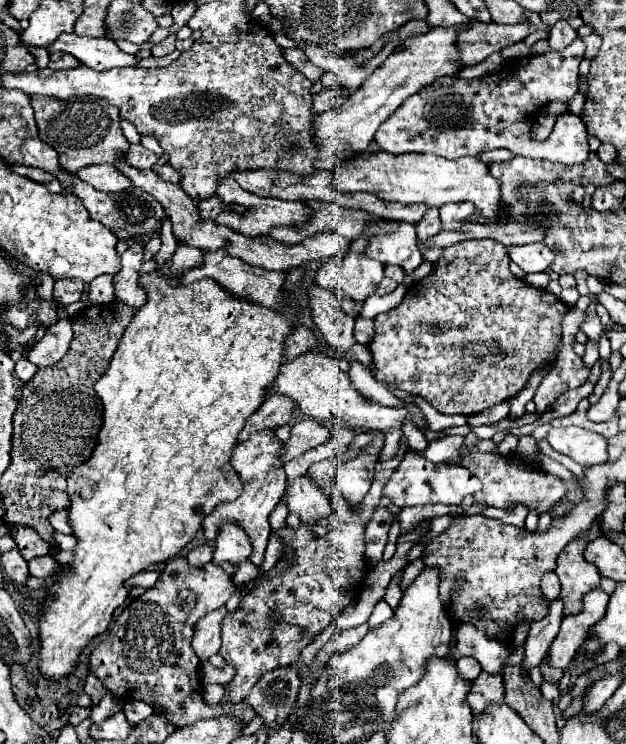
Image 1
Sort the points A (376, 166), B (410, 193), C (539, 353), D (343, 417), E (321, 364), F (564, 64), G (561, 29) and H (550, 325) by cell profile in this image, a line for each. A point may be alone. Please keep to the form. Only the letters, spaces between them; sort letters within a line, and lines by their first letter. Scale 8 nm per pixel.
A B
C H
D E
F
G

